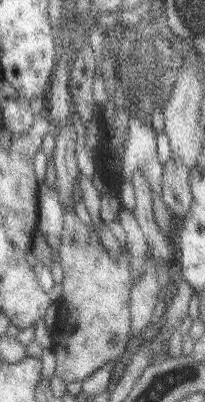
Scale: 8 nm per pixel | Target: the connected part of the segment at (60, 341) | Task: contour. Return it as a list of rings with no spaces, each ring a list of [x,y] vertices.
[[[74,181],[72,199],[63,206],[64,222],[58,243],[58,259],[61,269],[61,279],[58,287],[62,288],[62,295],[57,299],[56,322],[52,326],[52,342],[49,350],[56,357],[54,375],[64,384],[83,381],[94,371],[110,361],[116,361],[124,352],[130,339],[130,315],[128,312],[128,295],[131,287],[131,269],[128,264],[128,252],[122,246],[116,260],[112,260],[106,250],[99,244],[96,230],[90,230],[82,219],[74,214],[74,205],[82,201],[82,192],[78,181]]]

